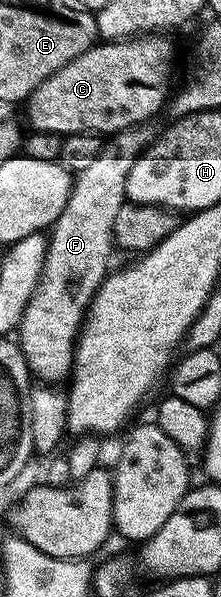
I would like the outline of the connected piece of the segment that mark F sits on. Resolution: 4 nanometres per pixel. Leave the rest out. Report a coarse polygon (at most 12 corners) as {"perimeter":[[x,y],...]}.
{"perimeter":[[122,129],[74,177],[16,330],[30,372],[62,383],[108,276],[128,171]]}

